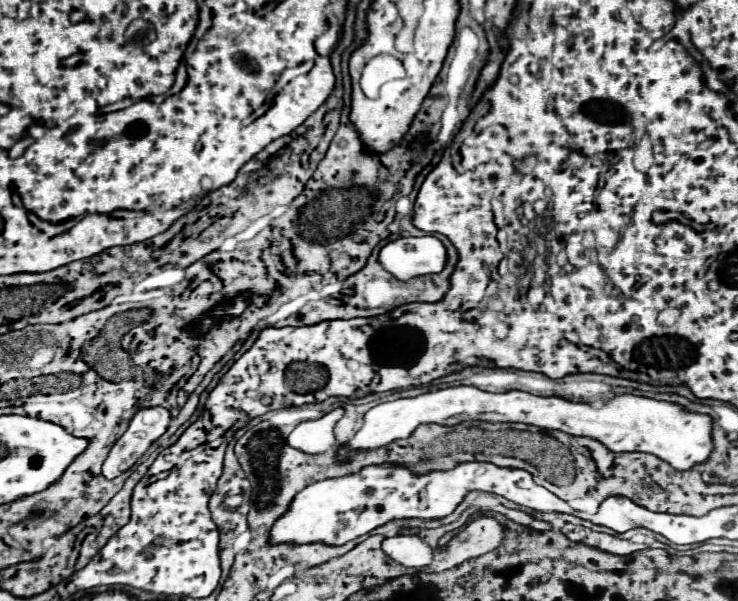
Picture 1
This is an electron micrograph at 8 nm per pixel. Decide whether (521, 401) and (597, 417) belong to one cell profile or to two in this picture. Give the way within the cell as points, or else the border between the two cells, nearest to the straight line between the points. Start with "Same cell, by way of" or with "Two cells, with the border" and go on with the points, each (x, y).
Same cell, by way of (559, 411)

